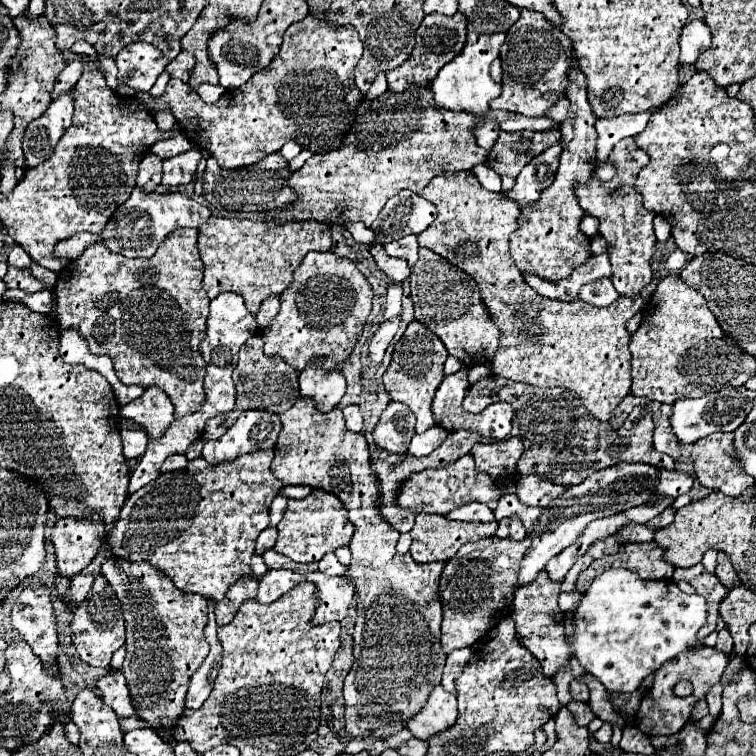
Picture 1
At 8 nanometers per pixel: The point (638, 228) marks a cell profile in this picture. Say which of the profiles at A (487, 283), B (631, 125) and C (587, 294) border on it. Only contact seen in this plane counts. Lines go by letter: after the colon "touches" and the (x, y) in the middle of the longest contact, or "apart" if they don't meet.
A: touches (629, 296)
B: touches (610, 164)
C: touches (614, 287)

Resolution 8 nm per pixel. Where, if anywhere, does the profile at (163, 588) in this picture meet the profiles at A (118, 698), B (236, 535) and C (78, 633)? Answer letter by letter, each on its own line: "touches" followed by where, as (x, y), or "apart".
A: touches (129, 691)
B: touches (158, 570)
C: touches (120, 606)

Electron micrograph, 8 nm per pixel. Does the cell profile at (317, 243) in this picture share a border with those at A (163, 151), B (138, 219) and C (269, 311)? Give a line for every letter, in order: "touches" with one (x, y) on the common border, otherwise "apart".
A: apart
B: touches (203, 223)
C: touches (265, 300)

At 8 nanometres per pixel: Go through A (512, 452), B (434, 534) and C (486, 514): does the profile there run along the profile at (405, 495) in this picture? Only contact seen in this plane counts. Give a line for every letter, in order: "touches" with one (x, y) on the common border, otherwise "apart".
A: touches (478, 469)
B: touches (432, 513)
C: touches (470, 503)

